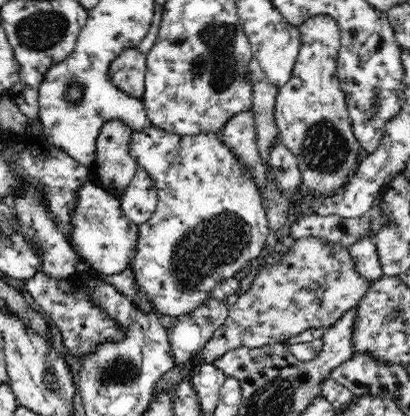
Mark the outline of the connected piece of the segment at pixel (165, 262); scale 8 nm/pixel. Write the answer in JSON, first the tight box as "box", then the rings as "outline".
{"box":[130,125,270,320],"outline":[[[150,125],[130,136],[130,154],[134,157],[137,166],[142,168],[144,173],[148,174],[150,180],[152,180],[157,189],[157,198],[159,199],[154,214],[140,225],[137,250],[134,258],[131,260],[132,271],[134,271],[134,284],[138,287],[138,294],[146,295],[146,302],[154,307],[154,312],[157,312],[158,315],[166,316],[170,320],[177,318],[177,316],[188,314],[196,307],[203,306],[206,300],[212,296],[212,292],[218,283],[224,279],[234,278],[235,274],[247,266],[250,260],[260,256],[260,252],[264,248],[264,242],[266,242],[266,238],[270,234],[269,220],[267,219],[267,214],[264,214],[264,206],[262,206],[264,202],[262,197],[260,197],[260,191],[256,187],[256,182],[253,181],[245,166],[222,142],[220,133],[180,136]]]}

